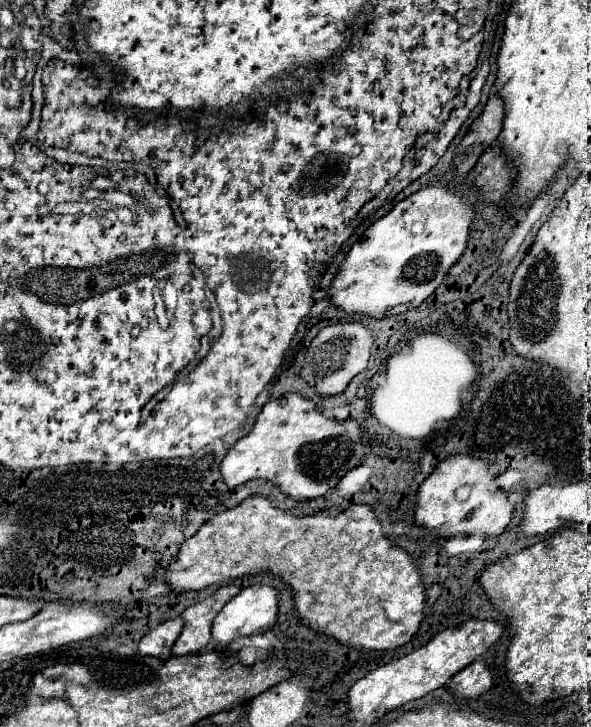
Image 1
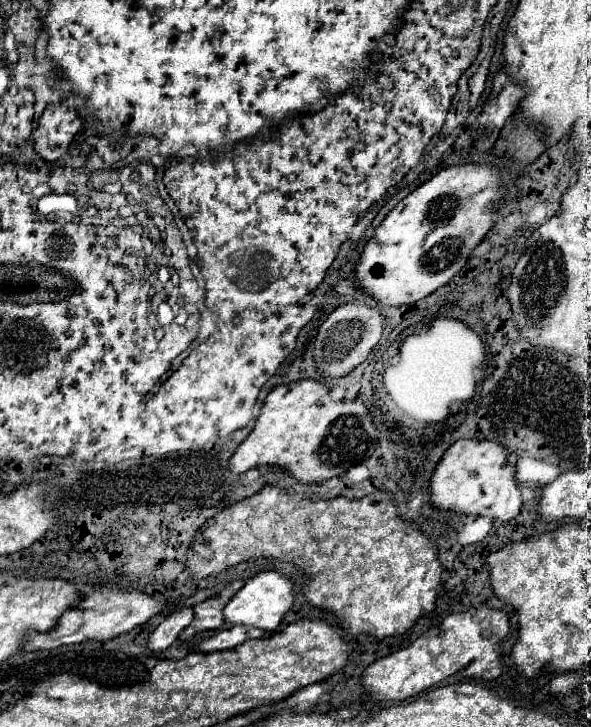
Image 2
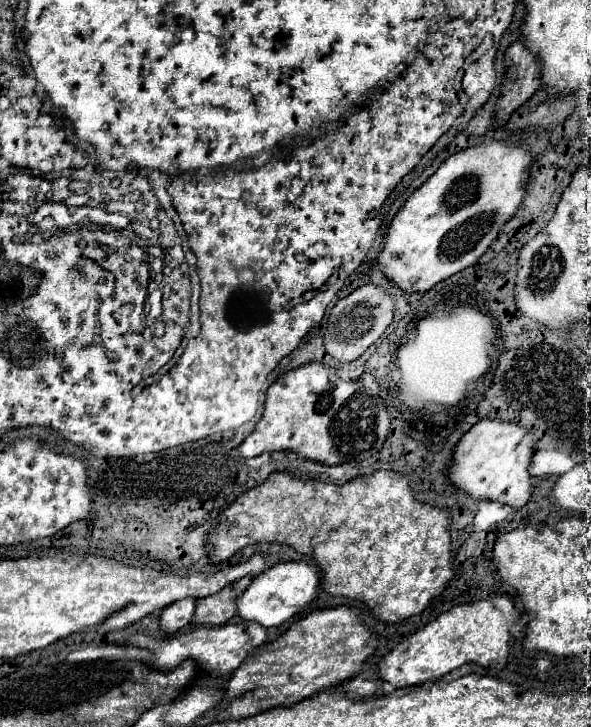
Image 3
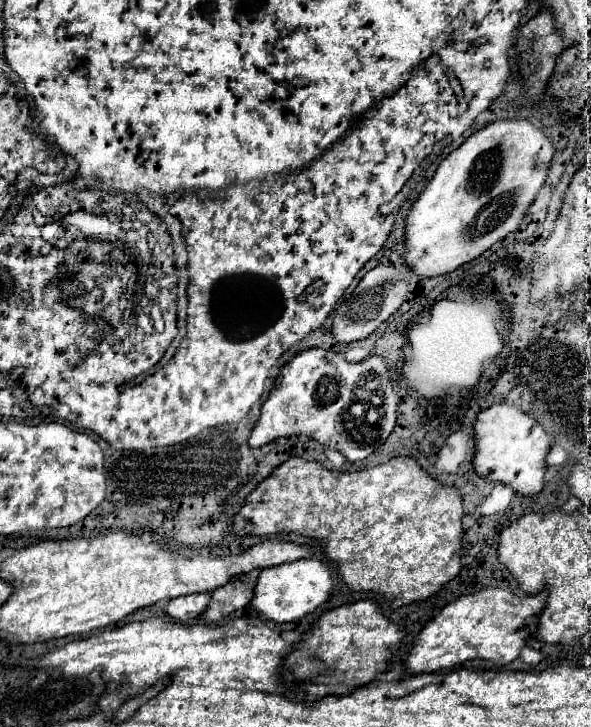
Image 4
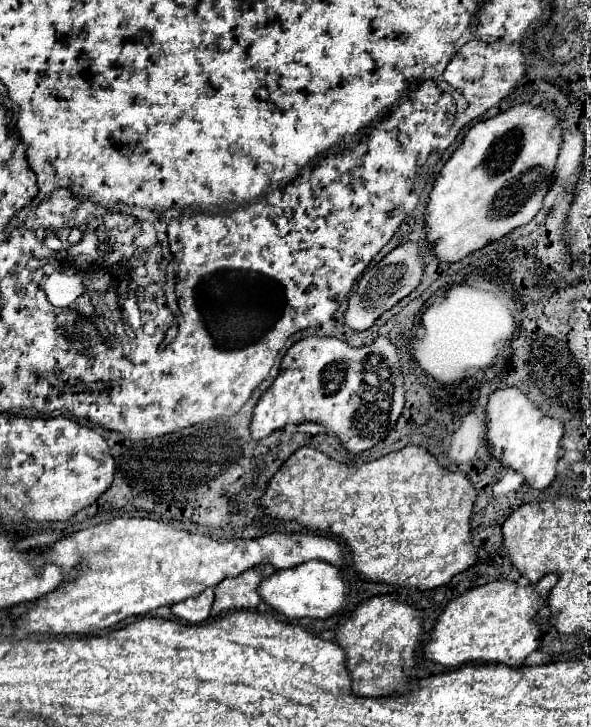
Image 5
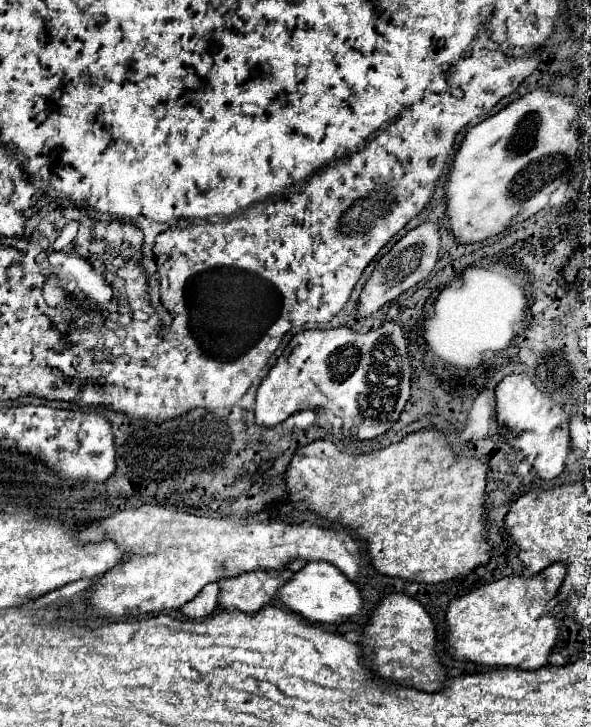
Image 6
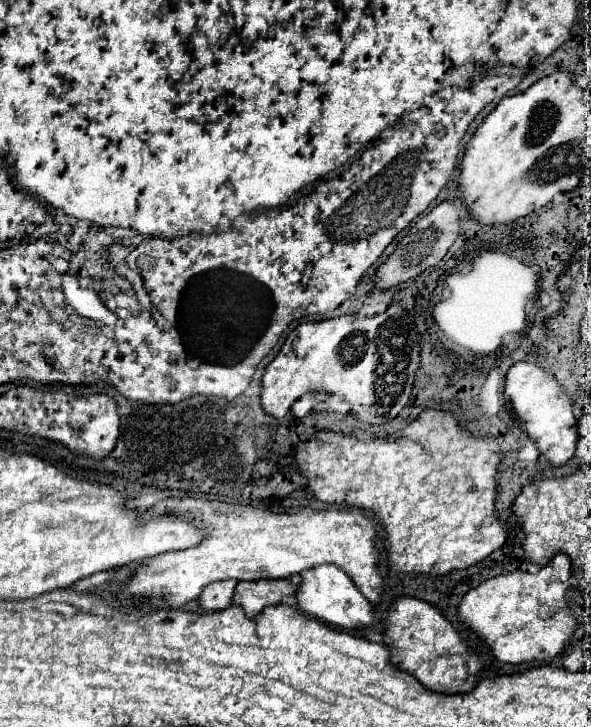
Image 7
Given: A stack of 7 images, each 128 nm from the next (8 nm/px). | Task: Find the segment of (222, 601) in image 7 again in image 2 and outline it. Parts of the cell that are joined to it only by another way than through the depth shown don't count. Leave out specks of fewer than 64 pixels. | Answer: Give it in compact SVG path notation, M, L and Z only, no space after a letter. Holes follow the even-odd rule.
M180 608L176 610L174 614L170 614L148 638L148 648L156 654L164 652L170 644L176 642L178 634L192 622L194 618L194 612L192 608Z

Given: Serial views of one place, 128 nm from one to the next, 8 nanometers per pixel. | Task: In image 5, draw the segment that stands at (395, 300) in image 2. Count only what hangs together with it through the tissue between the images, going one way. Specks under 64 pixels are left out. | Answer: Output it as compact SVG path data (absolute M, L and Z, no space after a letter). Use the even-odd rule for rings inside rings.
M520 104L508 108L506 112L500 112L494 118L476 122L464 136L464 142L458 146L458 150L444 164L444 168L440 170L440 178L436 178L434 188L428 194L424 228L434 256L454 264L468 254L484 248L486 244L504 238L514 228L528 224L542 208L542 200L552 186L552 172L556 166L560 144L562 126L556 114L532 104Z

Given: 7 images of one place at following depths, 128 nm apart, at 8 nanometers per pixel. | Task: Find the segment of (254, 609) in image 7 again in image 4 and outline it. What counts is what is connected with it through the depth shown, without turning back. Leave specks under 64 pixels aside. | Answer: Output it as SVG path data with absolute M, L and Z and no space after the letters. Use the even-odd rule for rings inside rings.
M252 570L246 574L234 576L228 584L214 590L212 598L206 606L206 610L200 614L200 618L208 624L218 624L218 622L226 620L232 612L244 610L252 600L252 592L254 592L258 574L260 574L260 570Z

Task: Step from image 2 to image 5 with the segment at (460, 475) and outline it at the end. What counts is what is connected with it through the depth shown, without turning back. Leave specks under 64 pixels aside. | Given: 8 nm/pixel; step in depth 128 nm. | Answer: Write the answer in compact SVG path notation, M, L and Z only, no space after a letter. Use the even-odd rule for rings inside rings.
M518 388L496 390L488 400L486 428L490 454L504 466L520 472L530 488L542 490L554 480L564 426L554 418L544 418L524 392L518 392Z

